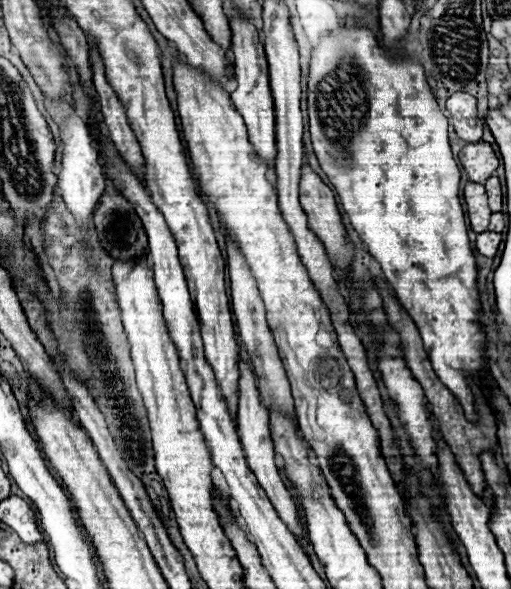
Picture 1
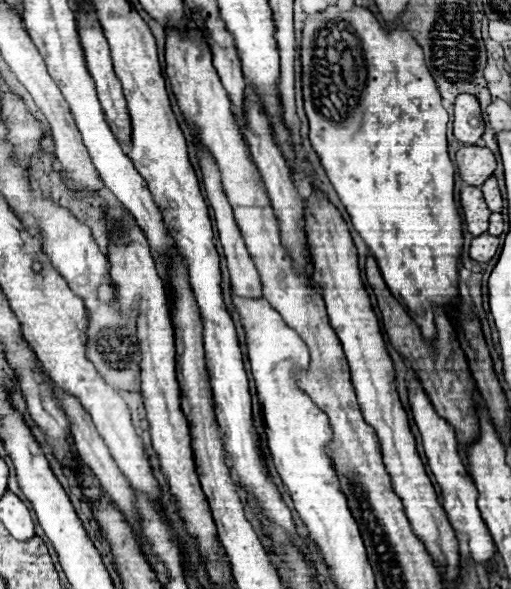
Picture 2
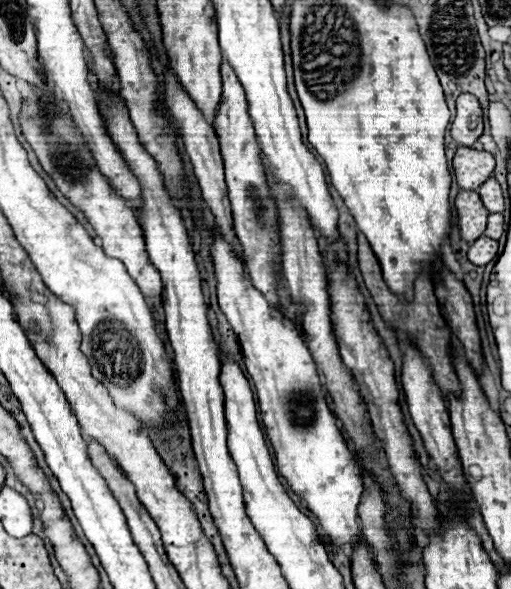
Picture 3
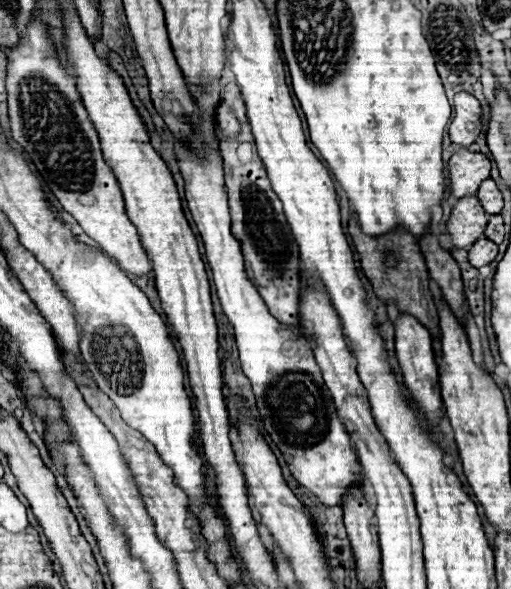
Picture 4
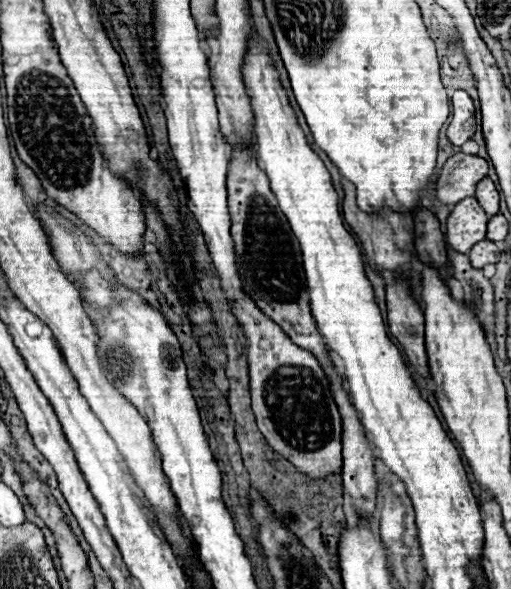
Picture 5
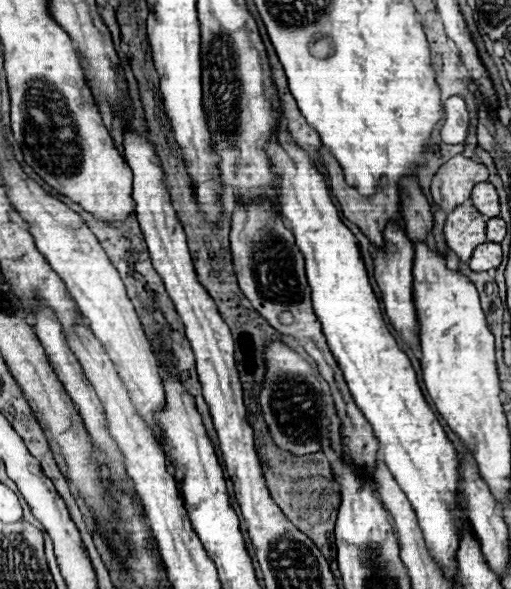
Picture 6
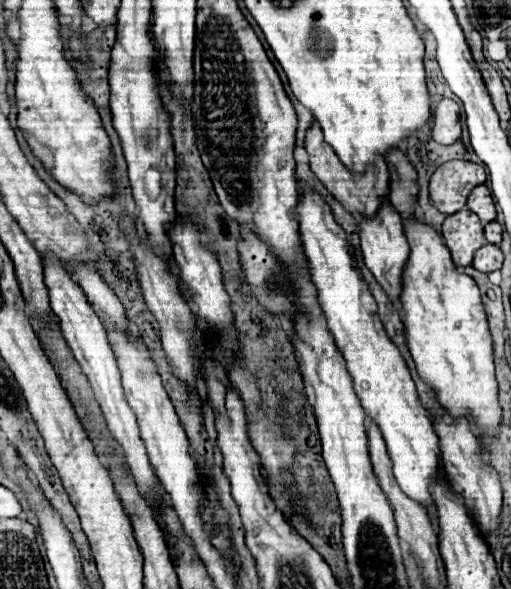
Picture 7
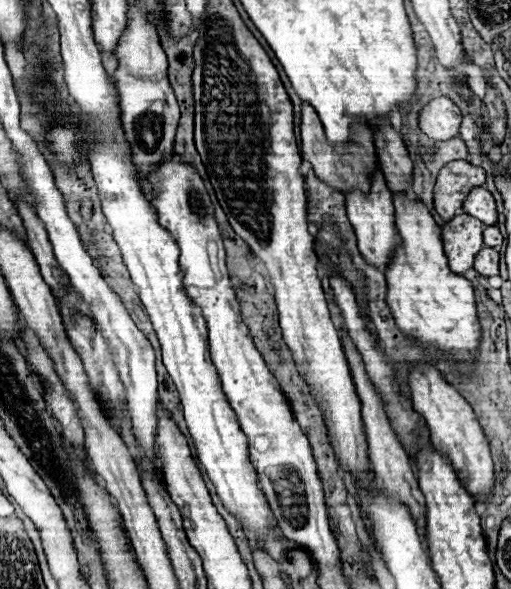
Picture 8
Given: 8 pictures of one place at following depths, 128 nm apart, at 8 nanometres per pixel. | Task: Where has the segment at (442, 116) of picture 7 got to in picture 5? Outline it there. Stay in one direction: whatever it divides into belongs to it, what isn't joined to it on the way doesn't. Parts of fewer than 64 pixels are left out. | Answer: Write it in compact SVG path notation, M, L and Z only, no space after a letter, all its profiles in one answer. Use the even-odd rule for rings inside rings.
M456 90L452 96L452 122L446 130L446 136L454 146L462 146L474 136L474 132L476 118L472 98L464 90Z

